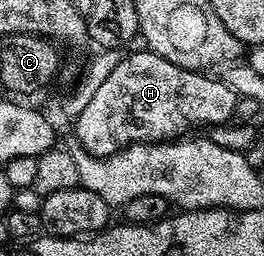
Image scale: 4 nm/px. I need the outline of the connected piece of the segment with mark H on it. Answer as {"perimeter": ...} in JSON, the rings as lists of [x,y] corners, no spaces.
{"perimeter":[[[154,51],[132,52],[116,65],[116,69],[105,78],[104,83],[93,94],[84,111],[73,120],[74,131],[78,134],[77,146],[83,147],[87,153],[102,159],[106,155],[114,155],[123,151],[133,143],[160,143],[173,141],[185,136],[193,127],[209,129],[218,124],[229,124],[234,119],[234,90],[223,83],[221,78],[209,79],[209,74],[202,71],[189,71],[165,60]]]}

